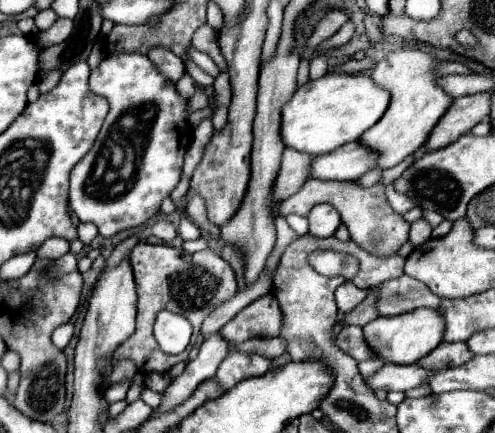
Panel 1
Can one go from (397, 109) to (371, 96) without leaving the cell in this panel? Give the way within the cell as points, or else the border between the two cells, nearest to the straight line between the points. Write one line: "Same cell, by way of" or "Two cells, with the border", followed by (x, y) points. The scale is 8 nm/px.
Two cells, with the border (357, 141), (364, 132), (367, 132), (382, 118), (390, 101), (390, 93), (384, 90), (384, 87), (377, 87), (370, 74)

